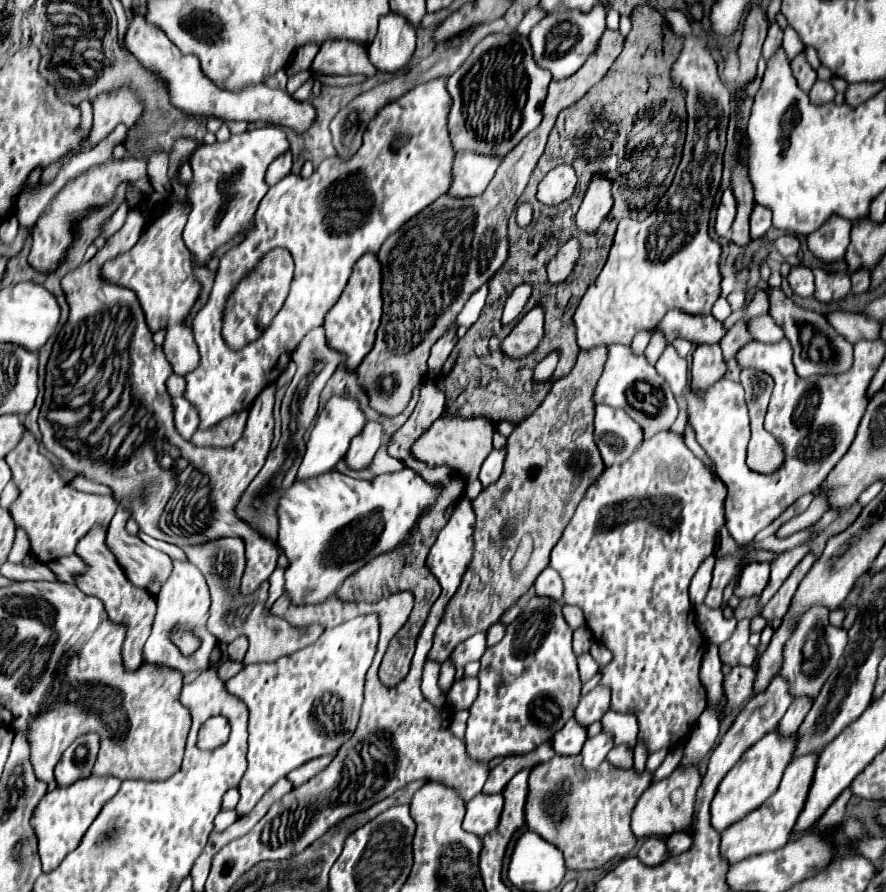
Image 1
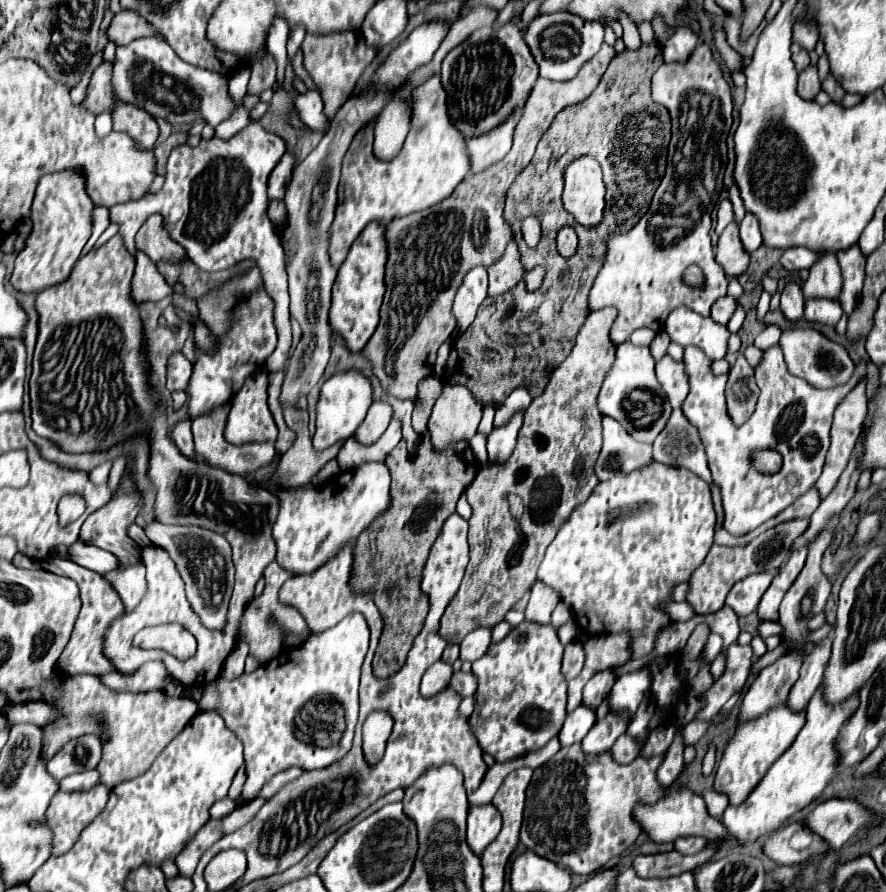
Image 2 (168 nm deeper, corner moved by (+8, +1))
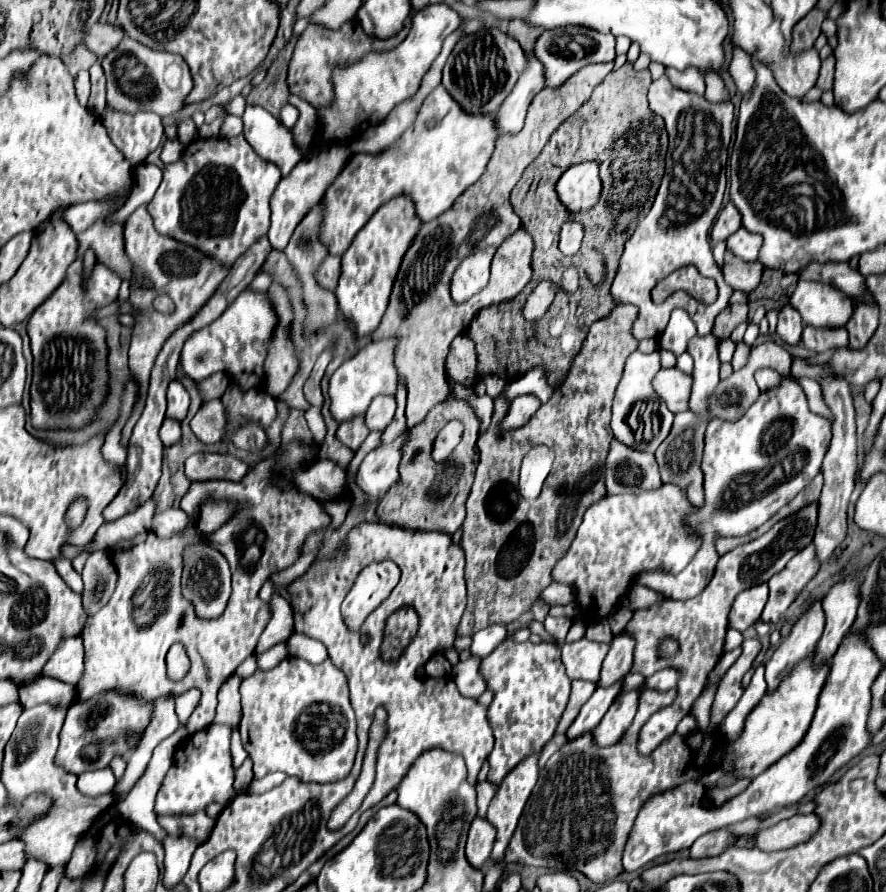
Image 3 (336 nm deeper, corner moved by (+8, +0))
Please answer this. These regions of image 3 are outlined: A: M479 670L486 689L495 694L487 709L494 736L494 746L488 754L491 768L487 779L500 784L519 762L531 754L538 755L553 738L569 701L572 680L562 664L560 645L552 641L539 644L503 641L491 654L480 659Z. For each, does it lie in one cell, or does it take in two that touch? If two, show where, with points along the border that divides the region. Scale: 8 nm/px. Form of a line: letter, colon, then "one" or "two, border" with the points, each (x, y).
A: one

